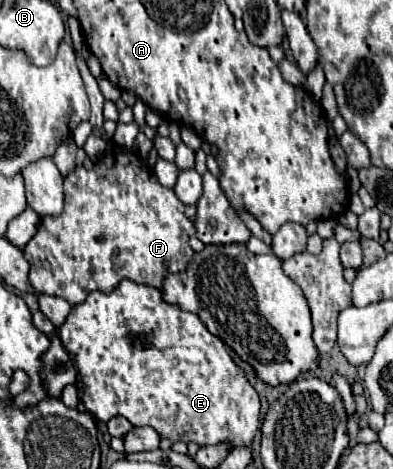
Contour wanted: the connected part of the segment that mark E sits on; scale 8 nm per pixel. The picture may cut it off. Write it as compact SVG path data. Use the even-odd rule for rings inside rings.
M123 280L121 284L119 284L119 288L115 288L115 292L111 292L111 294L101 294L101 292L91 292L91 296L87 296L87 300L83 302L83 304L77 304L77 306L73 306L71 308L71 312L69 312L69 316L67 316L67 322L65 322L65 336L59 336L61 338L61 342L63 342L63 346L67 348L67 352L71 354L75 354L75 364L77 364L77 370L79 370L79 378L81 378L81 382L83 382L83 404L85 404L85 408L87 408L87 412L91 412L97 420L103 420L103 422L107 422L107 420L111 420L113 416L125 416L133 426L151 426L151 428L155 428L157 432L159 432L159 436L163 436L163 438L169 438L169 440L173 440L173 442L177 442L177 440L183 440L183 442L197 442L199 446L207 446L207 444L219 444L219 442L223 442L223 440L231 440L231 444L235 444L235 446L243 446L243 444L251 444L251 440L253 440L253 436L255 436L255 432L259 430L259 394L257 394L257 390L251 386L251 382L249 382L249 378L247 378L247 374L245 374L245 370L239 366L239 364L235 364L235 360L229 356L229 352L225 350L225 344L217 338L217 336L213 336L209 330L207 330L207 326L201 322L201 318L197 316L197 314L191 314L191 312L183 312L181 308L171 308L171 306L163 306L163 302L165 300L157 300L161 290L157 290L157 288L151 288L151 286L143 286L143 284L135 284L135 282L129 282L129 280ZM160 327L171 327L171 331L163 332L163 333L155 333L156 330Z

